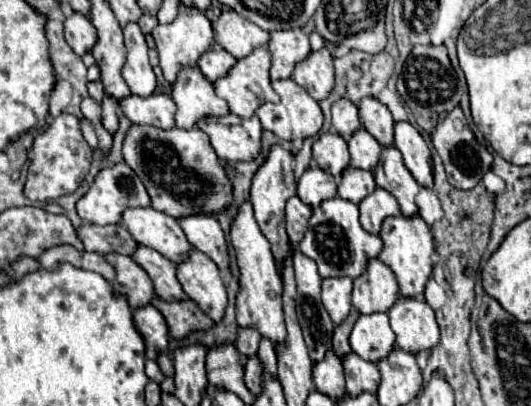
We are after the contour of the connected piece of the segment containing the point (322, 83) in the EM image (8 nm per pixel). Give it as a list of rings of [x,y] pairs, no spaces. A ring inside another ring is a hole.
[[[327,48],[319,52],[311,52],[307,60],[295,66],[291,76],[299,86],[303,86],[313,100],[325,100],[333,90],[333,58]]]

